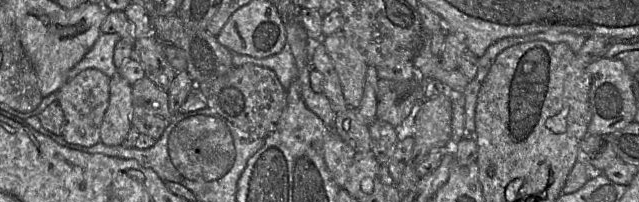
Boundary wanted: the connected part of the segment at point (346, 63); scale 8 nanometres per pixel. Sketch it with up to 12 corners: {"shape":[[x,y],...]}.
{"shape":[[342,30],[322,42],[346,104],[357,108],[367,64]]}

